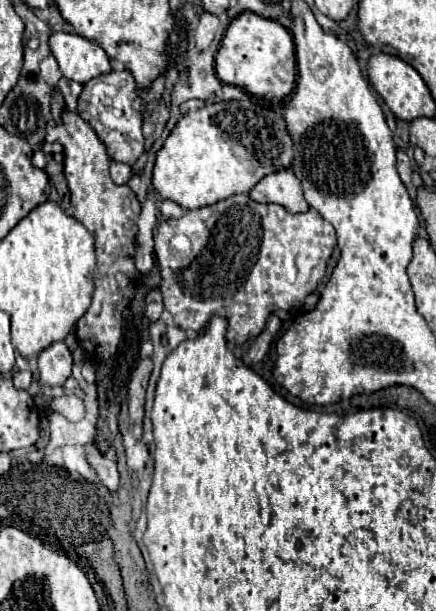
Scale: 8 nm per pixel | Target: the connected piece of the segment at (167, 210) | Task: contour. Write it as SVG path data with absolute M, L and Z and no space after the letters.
M163 200L161 206L159 206L159 210L161 210L161 214L163 214L165 218L181 218L183 212L185 212L179 204L175 204L175 202L171 202L171 200Z

